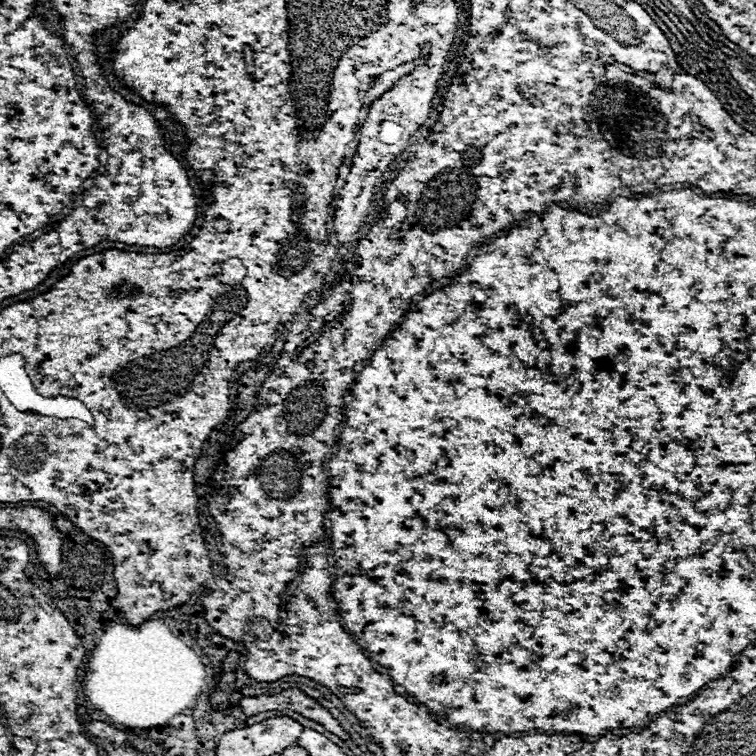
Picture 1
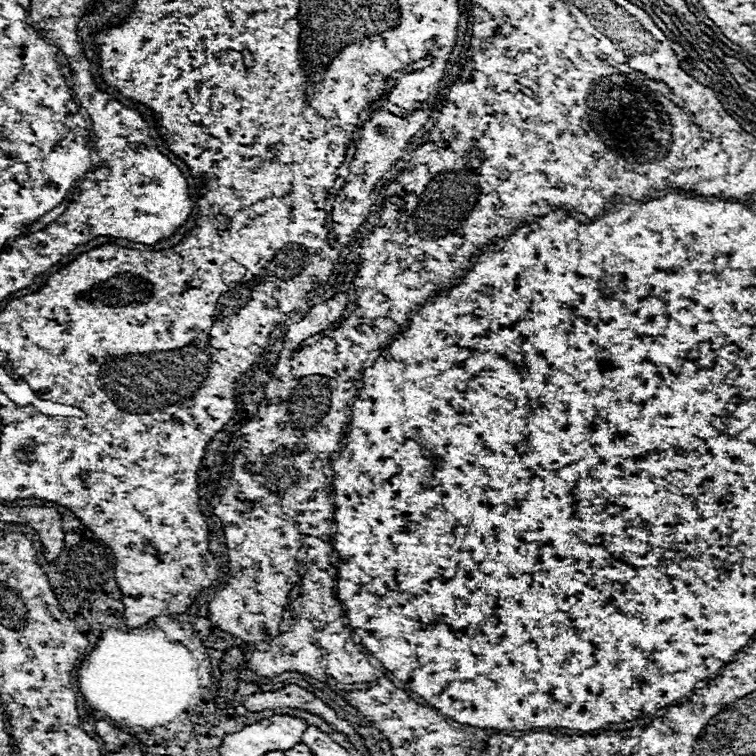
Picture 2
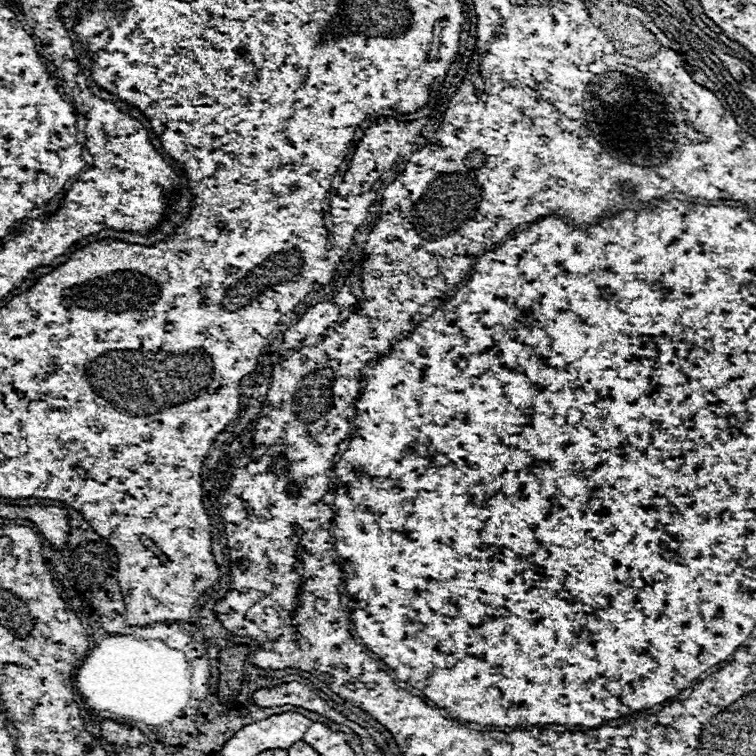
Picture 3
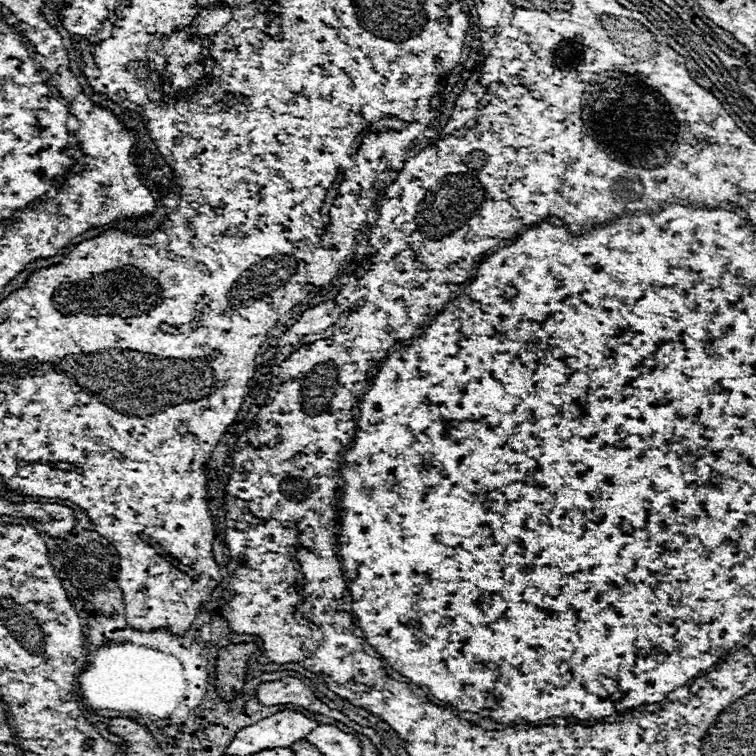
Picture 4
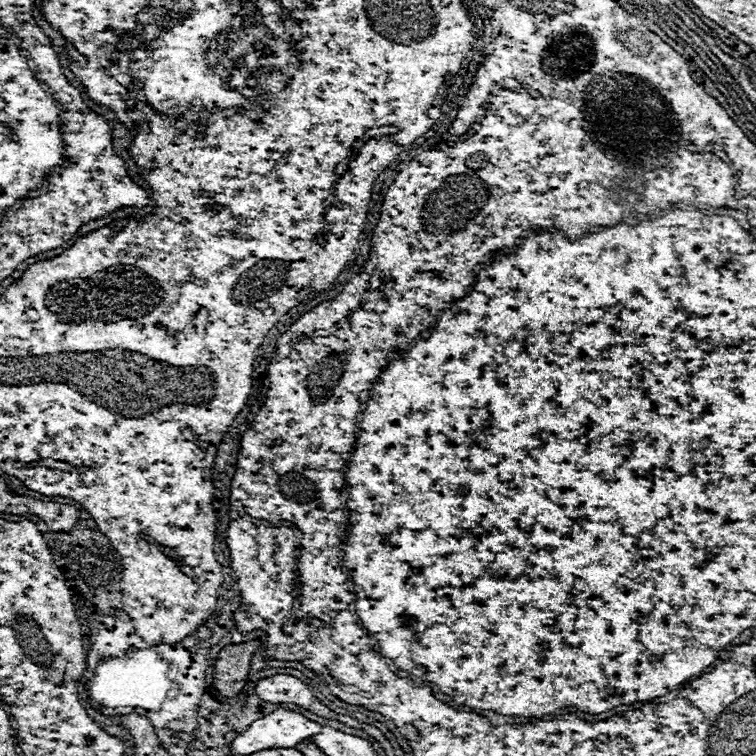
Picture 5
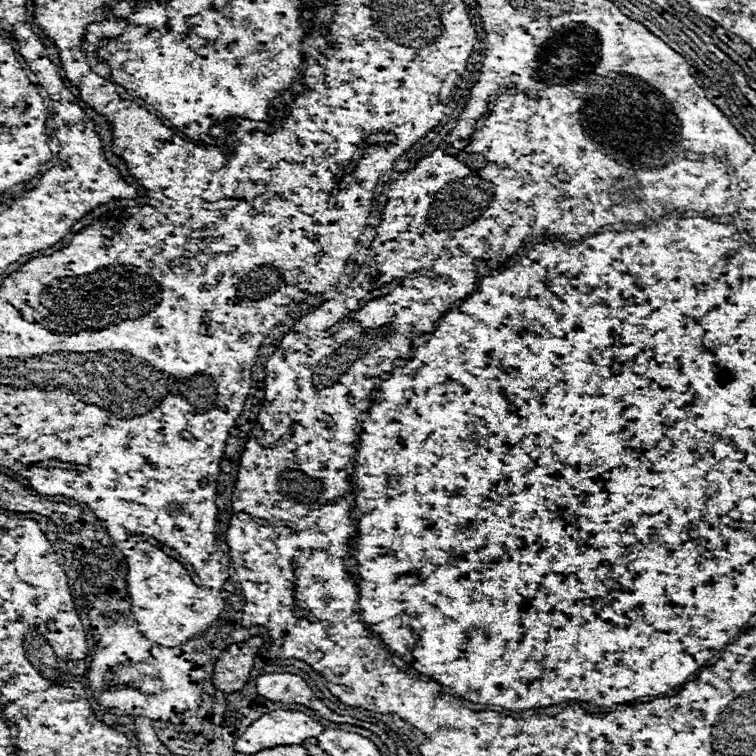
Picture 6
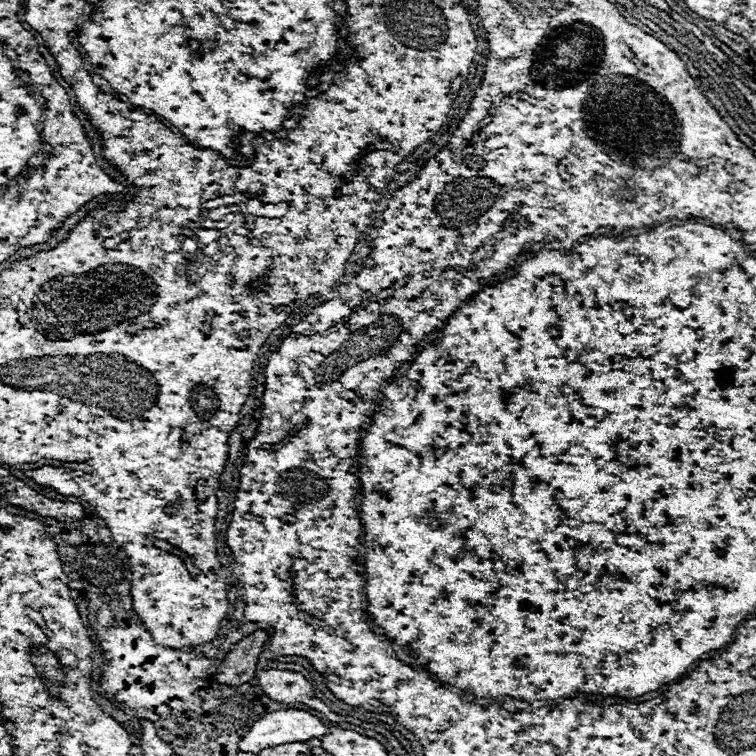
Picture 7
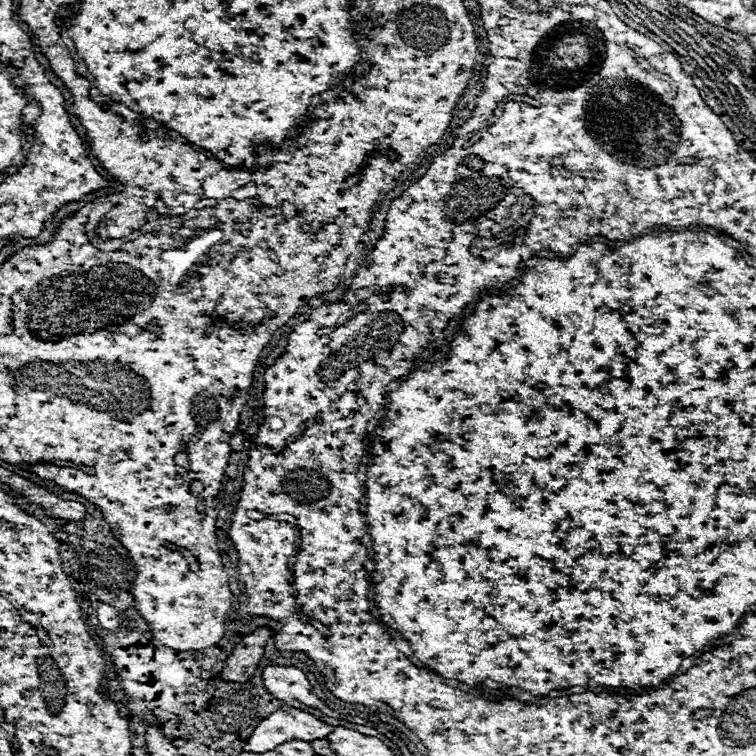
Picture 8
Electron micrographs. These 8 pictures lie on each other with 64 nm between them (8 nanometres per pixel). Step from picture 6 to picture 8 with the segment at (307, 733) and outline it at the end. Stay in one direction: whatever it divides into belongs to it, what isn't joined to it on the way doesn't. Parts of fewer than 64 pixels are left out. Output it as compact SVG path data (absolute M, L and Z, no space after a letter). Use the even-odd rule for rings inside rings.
M286 708L286 710L276 710L270 714L266 720L262 720L254 734L244 742L246 752L268 752L272 750L272 744L284 744L290 740L324 740L334 726L324 724L316 716L298 710L298 708Z

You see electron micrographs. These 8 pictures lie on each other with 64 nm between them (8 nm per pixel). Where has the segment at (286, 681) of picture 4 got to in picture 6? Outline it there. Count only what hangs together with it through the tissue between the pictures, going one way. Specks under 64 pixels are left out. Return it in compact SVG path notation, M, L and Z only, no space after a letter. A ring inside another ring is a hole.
M272 672L272 674L262 674L256 680L256 690L260 696L272 700L272 702L288 702L288 704L302 704L312 710L316 710L322 718L332 720L332 710L322 704L312 692L312 688L306 684L296 674L288 672Z

